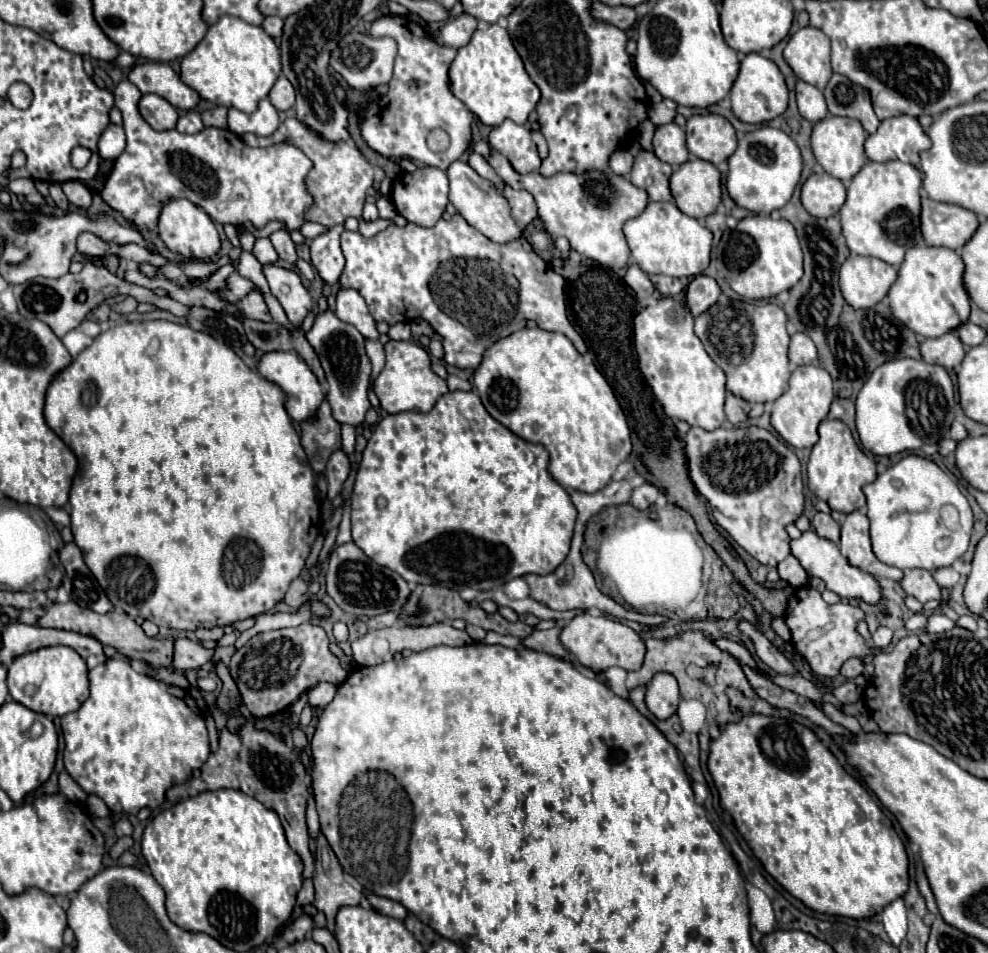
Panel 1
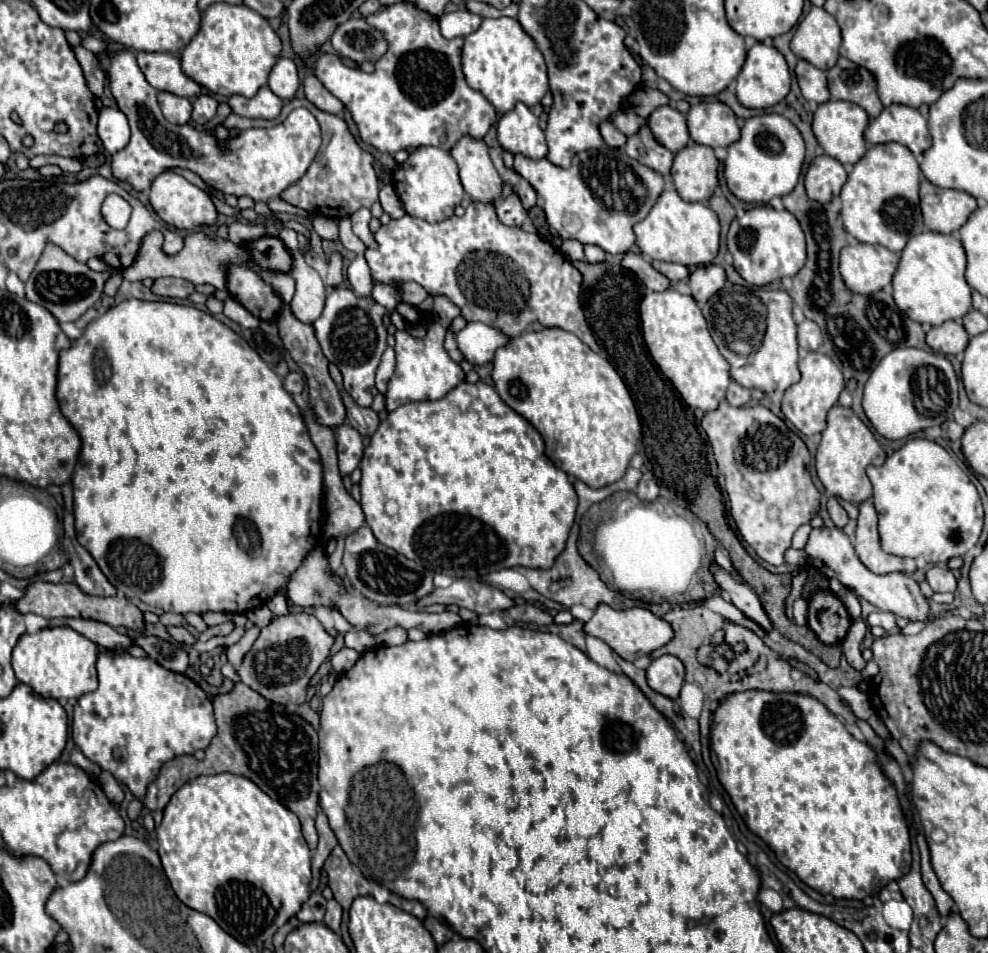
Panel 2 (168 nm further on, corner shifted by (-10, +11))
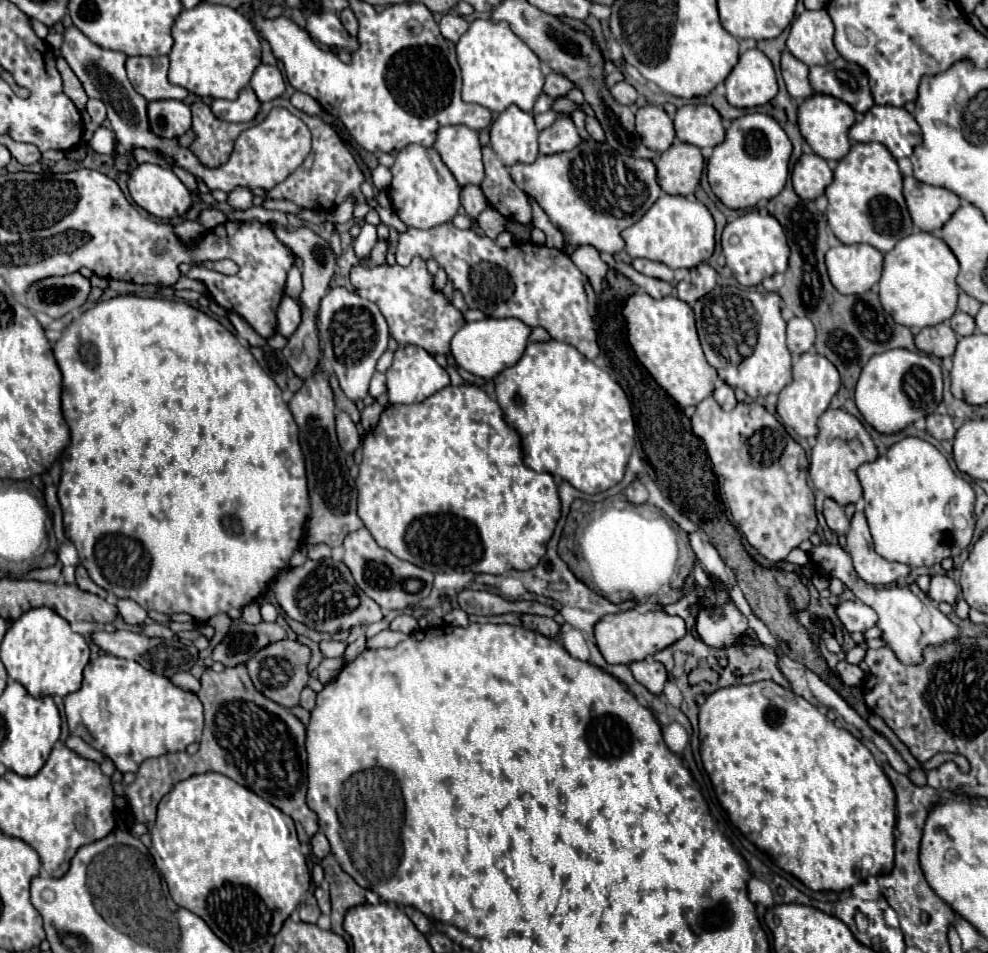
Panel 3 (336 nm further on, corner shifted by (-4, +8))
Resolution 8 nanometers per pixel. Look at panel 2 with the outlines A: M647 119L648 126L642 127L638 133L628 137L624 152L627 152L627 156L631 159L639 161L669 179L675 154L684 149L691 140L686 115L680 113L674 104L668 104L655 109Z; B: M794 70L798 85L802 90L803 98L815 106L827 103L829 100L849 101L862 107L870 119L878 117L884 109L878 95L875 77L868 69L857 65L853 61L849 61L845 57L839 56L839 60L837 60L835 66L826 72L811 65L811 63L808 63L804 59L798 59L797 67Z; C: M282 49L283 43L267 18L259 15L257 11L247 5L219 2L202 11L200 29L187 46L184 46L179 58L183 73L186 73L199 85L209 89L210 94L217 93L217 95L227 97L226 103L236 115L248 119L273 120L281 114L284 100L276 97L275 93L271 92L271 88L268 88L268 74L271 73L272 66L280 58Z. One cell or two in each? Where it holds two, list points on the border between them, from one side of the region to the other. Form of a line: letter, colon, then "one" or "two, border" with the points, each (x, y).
A: two, border (648, 125), (654, 138), (674, 154)
B: two, border (826, 71), (827, 87), (831, 99)
C: two, border (267, 86), (263, 85), (250, 97), (240, 94), (233, 94), (227, 97)

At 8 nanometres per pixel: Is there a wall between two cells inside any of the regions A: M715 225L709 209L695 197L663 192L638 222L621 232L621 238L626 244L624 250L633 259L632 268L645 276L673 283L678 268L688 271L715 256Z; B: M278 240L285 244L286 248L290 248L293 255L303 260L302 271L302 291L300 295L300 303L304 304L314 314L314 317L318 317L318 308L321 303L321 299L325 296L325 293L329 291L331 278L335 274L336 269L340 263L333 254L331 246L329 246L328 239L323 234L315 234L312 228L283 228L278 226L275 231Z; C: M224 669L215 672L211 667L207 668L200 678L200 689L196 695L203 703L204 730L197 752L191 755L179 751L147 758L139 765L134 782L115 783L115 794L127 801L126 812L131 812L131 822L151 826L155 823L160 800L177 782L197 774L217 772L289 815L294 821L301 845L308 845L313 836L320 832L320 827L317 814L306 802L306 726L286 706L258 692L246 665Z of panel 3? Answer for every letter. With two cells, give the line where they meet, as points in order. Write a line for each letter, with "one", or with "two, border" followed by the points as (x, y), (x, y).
A: two, border (633, 259), (635, 257), (644, 257), (660, 261), (675, 272)
B: one
C: one

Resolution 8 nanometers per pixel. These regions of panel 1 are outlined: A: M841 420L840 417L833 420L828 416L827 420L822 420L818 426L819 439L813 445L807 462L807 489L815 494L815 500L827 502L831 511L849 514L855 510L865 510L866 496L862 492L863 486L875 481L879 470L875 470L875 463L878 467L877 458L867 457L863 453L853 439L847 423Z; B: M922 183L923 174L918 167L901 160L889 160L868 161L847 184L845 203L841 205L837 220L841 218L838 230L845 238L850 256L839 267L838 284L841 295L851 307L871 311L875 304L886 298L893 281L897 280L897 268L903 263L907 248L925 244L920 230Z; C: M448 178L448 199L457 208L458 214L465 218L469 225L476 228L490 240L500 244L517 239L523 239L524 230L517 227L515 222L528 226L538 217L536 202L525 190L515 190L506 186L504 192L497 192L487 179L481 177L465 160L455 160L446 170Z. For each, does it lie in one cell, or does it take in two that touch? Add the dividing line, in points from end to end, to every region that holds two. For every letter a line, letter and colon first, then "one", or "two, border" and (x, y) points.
A: one
B: two, border (850, 253), (879, 257), (896, 268)
C: two, border (502, 193), (509, 206), (510, 215), (515, 221)

